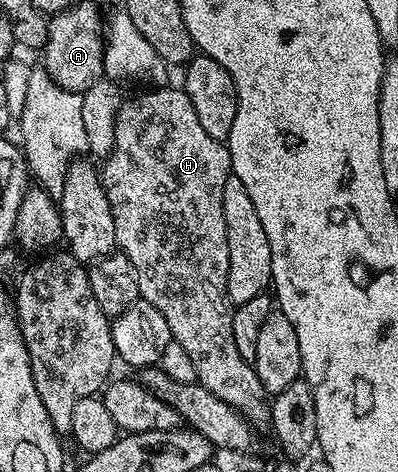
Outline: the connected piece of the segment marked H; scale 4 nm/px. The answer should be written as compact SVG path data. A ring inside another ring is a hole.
M171 87L140 91L140 96L124 99L119 105L115 148L101 164L103 189L109 198L109 210L113 210L115 242L118 251L133 262L140 297L165 314L171 338L193 358L198 384L205 386L209 394L217 394L221 402L229 402L251 425L267 426L271 423L271 400L265 386L261 386L261 378L257 378L254 363L241 358L237 342L233 342L235 308L227 297L229 238L221 194L225 194L225 182L233 175L231 155L224 141L212 138L201 127L197 110L193 110L193 102L182 87Z

